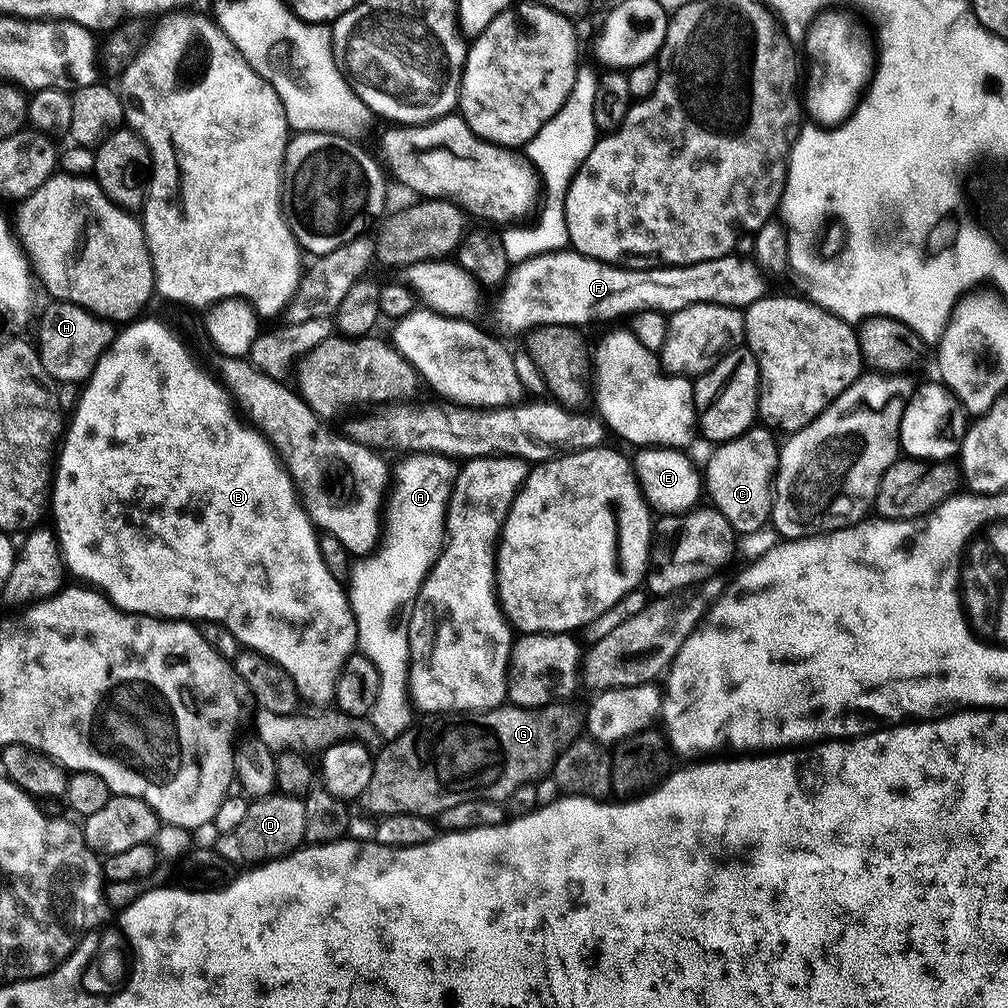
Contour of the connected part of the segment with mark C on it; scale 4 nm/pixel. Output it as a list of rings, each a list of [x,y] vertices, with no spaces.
[[[767,426],[747,428],[738,438],[717,443],[708,456],[708,465],[702,468],[702,488],[707,499],[708,496],[712,499],[709,500],[711,507],[716,508],[738,534],[756,532],[771,521],[776,467],[780,461],[780,444],[772,436],[775,436],[773,429]]]

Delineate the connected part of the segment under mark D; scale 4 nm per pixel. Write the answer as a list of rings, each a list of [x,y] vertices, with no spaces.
[[[273,794],[253,799],[246,810],[246,818],[242,818],[234,830],[221,832],[215,838],[216,853],[226,858],[234,866],[255,866],[265,860],[277,860],[289,856],[305,843],[306,810],[304,800],[299,796]]]

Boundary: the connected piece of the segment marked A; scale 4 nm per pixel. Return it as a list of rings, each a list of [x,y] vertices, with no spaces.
[[[418,452],[403,457],[400,465],[395,465],[390,480],[390,491],[386,496],[386,507],[382,512],[382,535],[378,546],[365,556],[359,557],[351,565],[346,581],[348,600],[352,604],[352,613],[356,619],[357,649],[374,666],[378,666],[378,698],[374,702],[370,721],[383,741],[398,738],[414,723],[414,705],[408,695],[408,663],[410,662],[410,642],[408,641],[408,623],[412,613],[412,602],[428,572],[444,549],[444,520],[448,517],[448,499],[452,493],[452,482],[458,471],[453,457],[440,456],[437,452]]]

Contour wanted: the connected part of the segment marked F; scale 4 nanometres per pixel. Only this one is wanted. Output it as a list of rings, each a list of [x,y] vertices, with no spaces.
[[[571,250],[547,252],[511,265],[499,289],[496,320],[506,331],[524,334],[533,328],[541,328],[543,324],[585,326],[591,320],[616,320],[619,316],[628,318],[646,310],[671,314],[695,304],[721,304],[743,310],[765,295],[766,288],[760,275],[762,272],[756,260],[747,255],[729,254],[722,258],[710,258],[706,262],[669,264],[659,268],[621,268]]]

